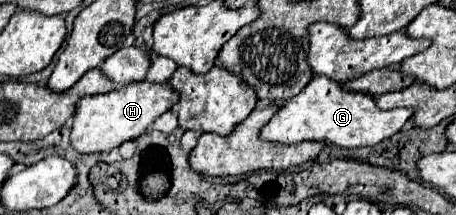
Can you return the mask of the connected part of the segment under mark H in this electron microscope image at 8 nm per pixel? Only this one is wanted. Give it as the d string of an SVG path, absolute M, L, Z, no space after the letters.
M150 81L130 83L104 95L84 97L76 103L76 113L72 117L70 145L82 155L106 153L114 147L120 147L126 141L138 139L142 133L148 131L148 127L156 121L156 117L168 111L176 101L178 101L178 95L168 83L156 85Z

